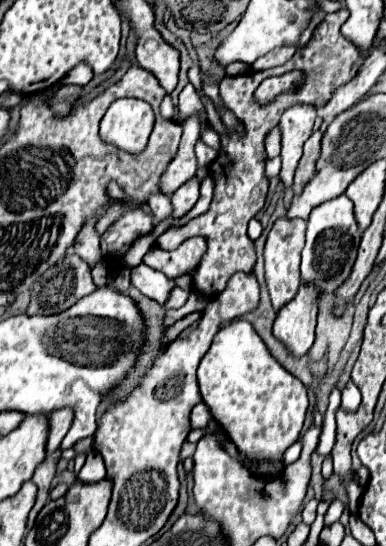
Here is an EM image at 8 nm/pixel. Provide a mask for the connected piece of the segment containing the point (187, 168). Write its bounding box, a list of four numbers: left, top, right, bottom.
[160,118,200,196]

